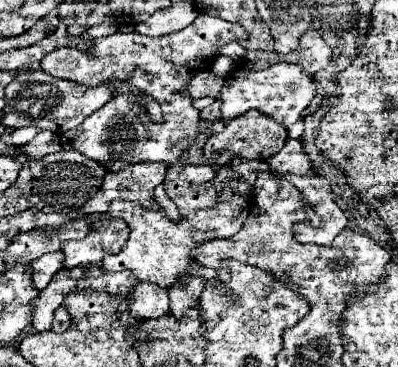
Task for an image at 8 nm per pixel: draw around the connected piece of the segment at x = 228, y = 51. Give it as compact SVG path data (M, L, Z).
M231 41L231 43L227 43L227 47L221 53L227 55L227 57L231 57L235 61L239 61L239 59L245 57L246 50L236 41Z

